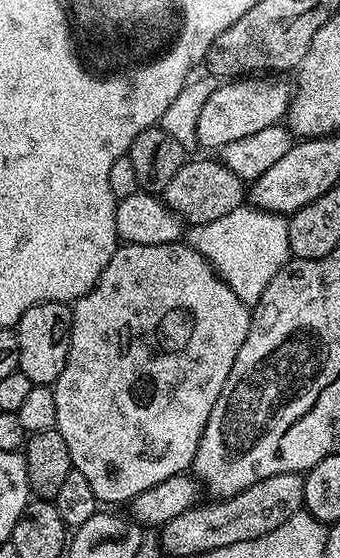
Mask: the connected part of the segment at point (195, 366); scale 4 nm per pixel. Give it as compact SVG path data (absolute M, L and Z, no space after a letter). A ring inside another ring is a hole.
M185 241L164 245L122 243L116 253L112 253L112 261L108 261L104 273L100 273L94 288L83 299L77 300L72 310L74 320L70 330L68 361L64 365L64 373L60 373L60 377L52 385L56 397L56 429L68 444L71 468L82 473L92 485L99 504L126 505L131 499L144 493L144 489L152 489L152 485L160 485L160 481L168 481L168 477L191 470L200 437L212 413L212 405L216 405L216 397L220 397L220 389L224 389L224 381L228 381L228 373L232 373L236 353L240 353L244 337L248 337L252 311L244 301L240 301L240 297L236 297L236 293L232 293L229 285L214 272L210 262Z

